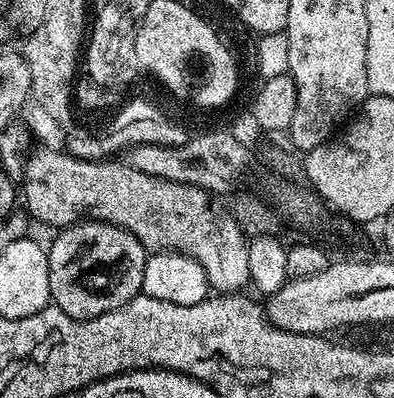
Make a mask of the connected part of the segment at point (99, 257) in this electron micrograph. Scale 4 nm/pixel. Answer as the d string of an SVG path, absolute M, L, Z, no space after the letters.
M89 219L63 228L62 233L51 245L48 245L48 287L50 299L60 311L72 315L77 321L86 321L89 317L99 317L113 309L124 307L133 297L142 293L144 267L148 250L126 229L118 225L109 225L107 221Z

